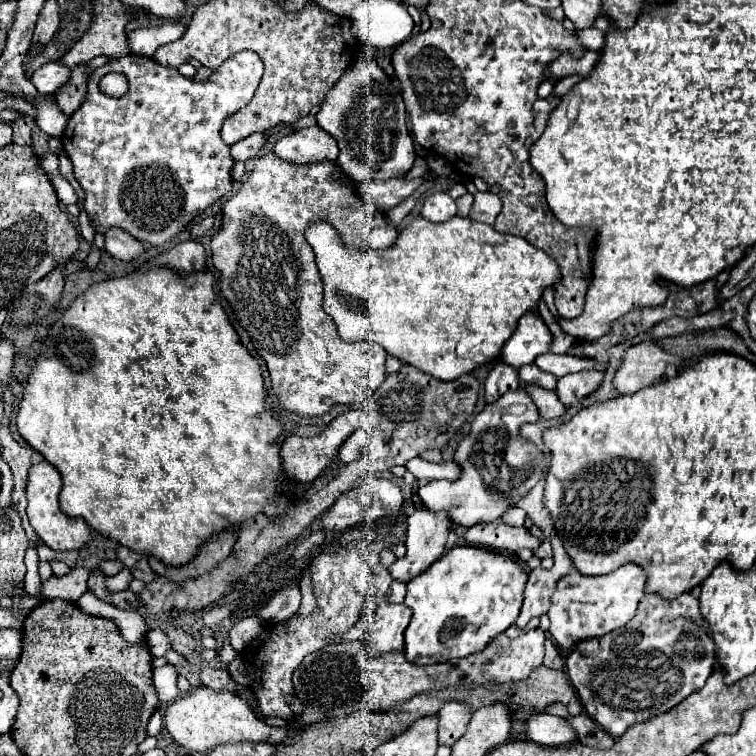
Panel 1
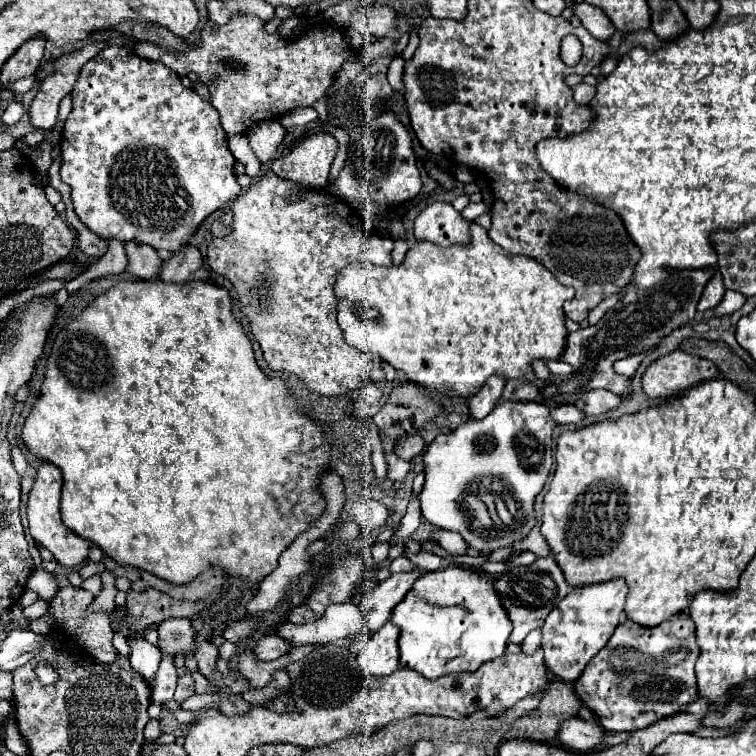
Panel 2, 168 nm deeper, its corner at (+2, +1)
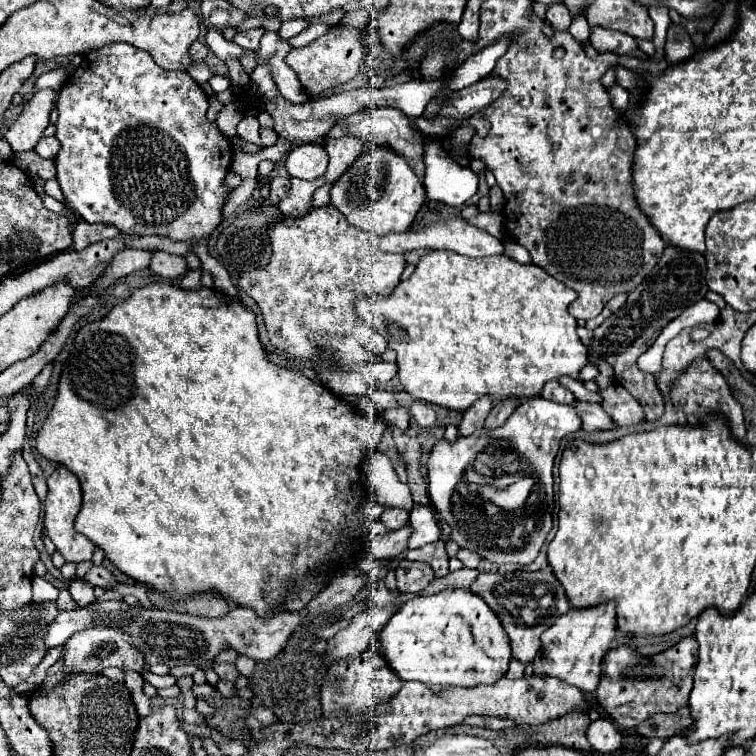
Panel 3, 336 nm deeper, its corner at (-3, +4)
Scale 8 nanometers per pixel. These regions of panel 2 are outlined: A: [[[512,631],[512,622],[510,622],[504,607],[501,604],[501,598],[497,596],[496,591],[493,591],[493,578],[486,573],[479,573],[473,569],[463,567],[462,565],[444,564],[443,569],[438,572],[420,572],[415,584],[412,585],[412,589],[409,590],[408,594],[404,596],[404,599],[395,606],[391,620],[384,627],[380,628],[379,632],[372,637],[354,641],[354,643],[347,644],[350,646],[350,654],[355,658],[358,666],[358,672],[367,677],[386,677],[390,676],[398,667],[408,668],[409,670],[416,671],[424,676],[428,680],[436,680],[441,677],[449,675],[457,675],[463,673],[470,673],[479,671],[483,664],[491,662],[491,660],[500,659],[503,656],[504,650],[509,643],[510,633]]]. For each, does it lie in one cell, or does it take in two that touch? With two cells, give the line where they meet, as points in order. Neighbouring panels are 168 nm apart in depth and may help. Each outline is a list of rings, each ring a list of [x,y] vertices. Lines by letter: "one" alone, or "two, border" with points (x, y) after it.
A: two, border (389, 621), (399, 630), (396, 643), (400, 666)

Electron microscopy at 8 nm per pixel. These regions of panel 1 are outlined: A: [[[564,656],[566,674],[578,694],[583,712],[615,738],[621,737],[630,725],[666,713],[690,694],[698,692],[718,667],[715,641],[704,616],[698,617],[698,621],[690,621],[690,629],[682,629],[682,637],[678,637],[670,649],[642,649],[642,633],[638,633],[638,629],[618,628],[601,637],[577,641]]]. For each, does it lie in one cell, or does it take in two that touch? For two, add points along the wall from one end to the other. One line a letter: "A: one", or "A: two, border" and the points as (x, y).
A: one

